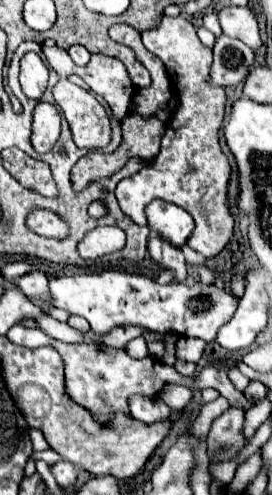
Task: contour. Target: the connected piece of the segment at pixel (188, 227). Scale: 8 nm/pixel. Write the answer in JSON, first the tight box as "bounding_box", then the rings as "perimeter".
{"bounding_box":[145,199,195,249],"perimeter":[[[161,199],[147,205],[145,215],[151,233],[159,235],[163,241],[169,241],[171,245],[177,245],[179,249],[187,243],[191,231],[195,229],[193,217],[185,209]]]}

